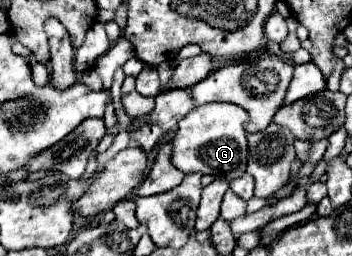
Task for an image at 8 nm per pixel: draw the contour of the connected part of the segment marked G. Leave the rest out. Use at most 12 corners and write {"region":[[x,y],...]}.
{"region":[[205,103],[177,123],[173,165],[241,177],[247,113]]}

